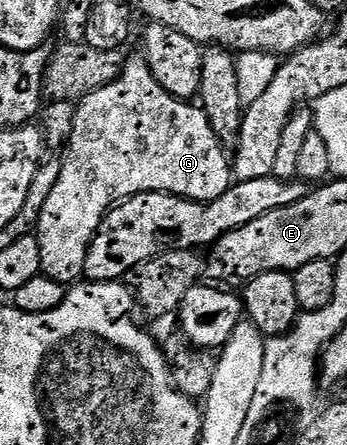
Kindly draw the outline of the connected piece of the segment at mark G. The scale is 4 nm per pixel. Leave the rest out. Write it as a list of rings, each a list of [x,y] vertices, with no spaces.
[[[142,55],[128,56],[116,81],[78,102],[71,139],[62,160],[60,178],[40,213],[37,236],[41,247],[42,276],[68,287],[84,276],[91,241],[103,226],[104,217],[116,205],[138,193],[172,193],[174,197],[186,197],[189,201],[216,201],[233,184],[233,165],[228,150],[219,142],[206,113],[198,104],[169,95],[165,87],[157,83],[147,65],[147,58]]]

